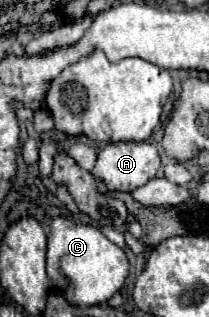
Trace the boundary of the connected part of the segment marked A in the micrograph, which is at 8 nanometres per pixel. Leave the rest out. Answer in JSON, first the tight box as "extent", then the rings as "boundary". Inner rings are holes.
{"extent":[92,142,158,192],"boundary":[[[118,142],[108,144],[98,152],[96,166],[92,174],[106,184],[108,190],[120,190],[120,192],[132,192],[140,184],[146,184],[150,178],[154,178],[158,172],[158,150],[150,142]]]}

